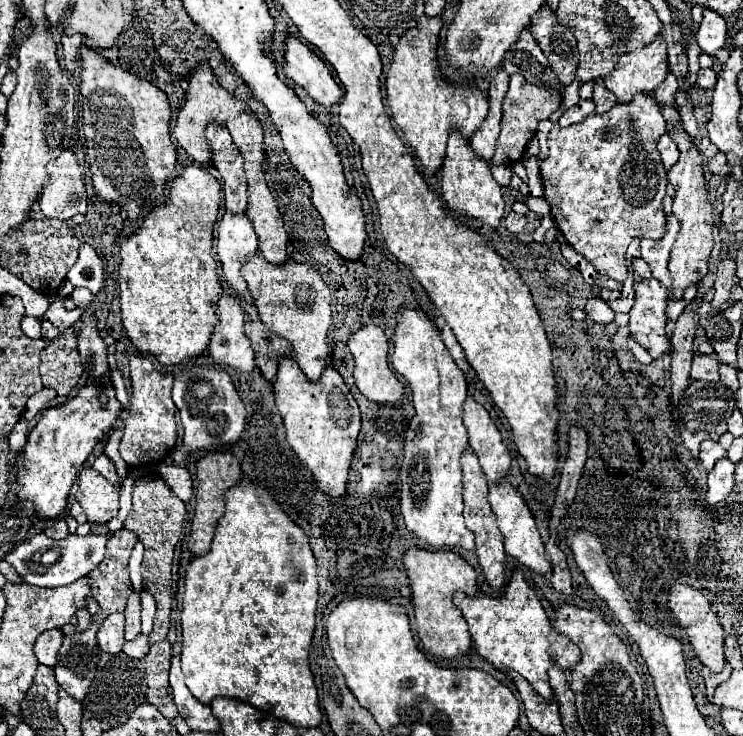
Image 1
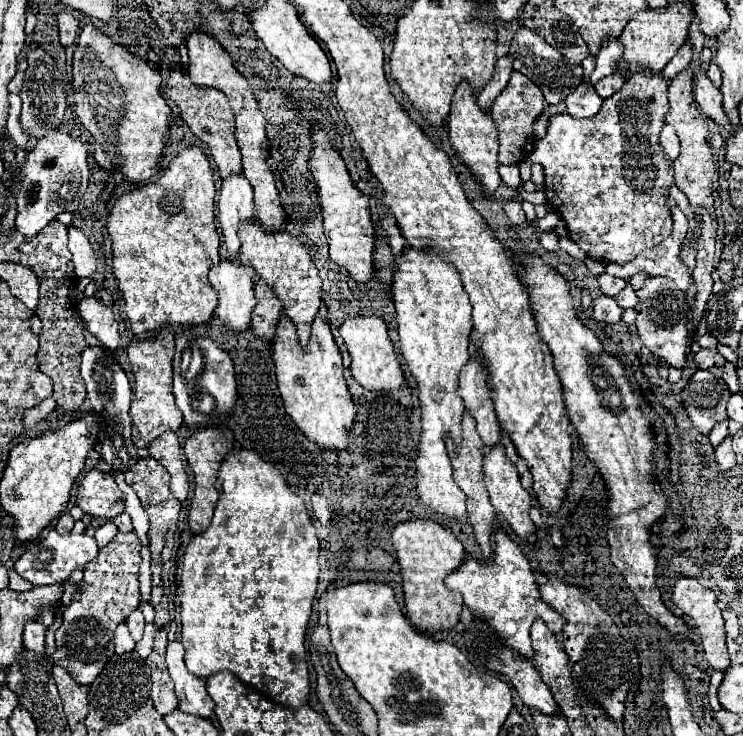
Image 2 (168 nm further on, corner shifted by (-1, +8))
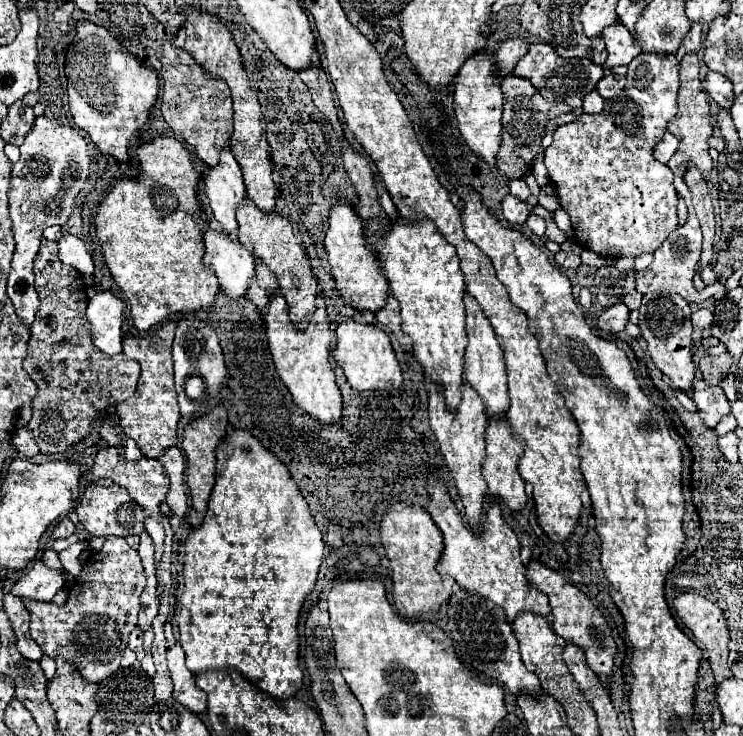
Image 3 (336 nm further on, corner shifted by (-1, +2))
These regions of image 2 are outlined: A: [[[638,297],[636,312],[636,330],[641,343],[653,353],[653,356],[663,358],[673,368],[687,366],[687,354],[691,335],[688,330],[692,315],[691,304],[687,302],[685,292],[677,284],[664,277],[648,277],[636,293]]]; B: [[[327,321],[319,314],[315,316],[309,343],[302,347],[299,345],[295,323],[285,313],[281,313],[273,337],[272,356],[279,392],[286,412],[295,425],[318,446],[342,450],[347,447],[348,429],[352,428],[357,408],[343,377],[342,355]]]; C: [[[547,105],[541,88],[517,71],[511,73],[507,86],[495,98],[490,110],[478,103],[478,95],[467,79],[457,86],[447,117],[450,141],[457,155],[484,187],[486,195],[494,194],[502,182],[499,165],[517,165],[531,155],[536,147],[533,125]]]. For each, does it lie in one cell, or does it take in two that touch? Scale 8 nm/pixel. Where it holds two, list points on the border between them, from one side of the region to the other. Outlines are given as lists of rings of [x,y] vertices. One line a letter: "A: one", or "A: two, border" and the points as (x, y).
A: one
B: one
C: two, border (489, 110), (497, 127), (497, 161), (499, 164)

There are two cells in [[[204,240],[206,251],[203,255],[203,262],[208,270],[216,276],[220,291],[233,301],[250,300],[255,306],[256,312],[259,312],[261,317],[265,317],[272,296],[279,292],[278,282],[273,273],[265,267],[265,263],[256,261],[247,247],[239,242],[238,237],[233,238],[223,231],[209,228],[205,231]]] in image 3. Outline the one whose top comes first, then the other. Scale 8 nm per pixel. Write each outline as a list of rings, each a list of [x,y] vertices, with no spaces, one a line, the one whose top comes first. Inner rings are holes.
[[[207,229],[204,235],[204,265],[216,276],[220,291],[233,301],[246,299],[254,281],[256,259],[238,237]]]
[[[256,261],[254,281],[247,290],[246,299],[253,303],[256,312],[259,312],[261,317],[267,314],[271,298],[279,292],[278,288],[276,277],[265,267],[265,263]]]

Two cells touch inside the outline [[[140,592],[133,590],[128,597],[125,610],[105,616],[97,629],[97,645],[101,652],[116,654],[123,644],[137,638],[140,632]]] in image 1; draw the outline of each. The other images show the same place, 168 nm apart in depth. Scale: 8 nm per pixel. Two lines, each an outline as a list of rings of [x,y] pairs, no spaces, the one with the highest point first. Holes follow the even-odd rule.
[[[134,589],[128,597],[125,610],[123,610],[125,614],[124,635],[126,641],[134,640],[141,634],[140,598],[140,592]]]
[[[124,611],[113,612],[113,614],[105,616],[96,634],[97,645],[101,652],[116,654],[123,649],[123,644],[127,642],[124,635],[124,625]]]

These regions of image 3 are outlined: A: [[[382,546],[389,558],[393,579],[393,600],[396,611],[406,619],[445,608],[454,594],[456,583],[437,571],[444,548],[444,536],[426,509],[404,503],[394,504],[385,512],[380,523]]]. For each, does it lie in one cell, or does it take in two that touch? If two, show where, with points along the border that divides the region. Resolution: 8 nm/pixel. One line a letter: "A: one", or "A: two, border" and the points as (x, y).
A: one

